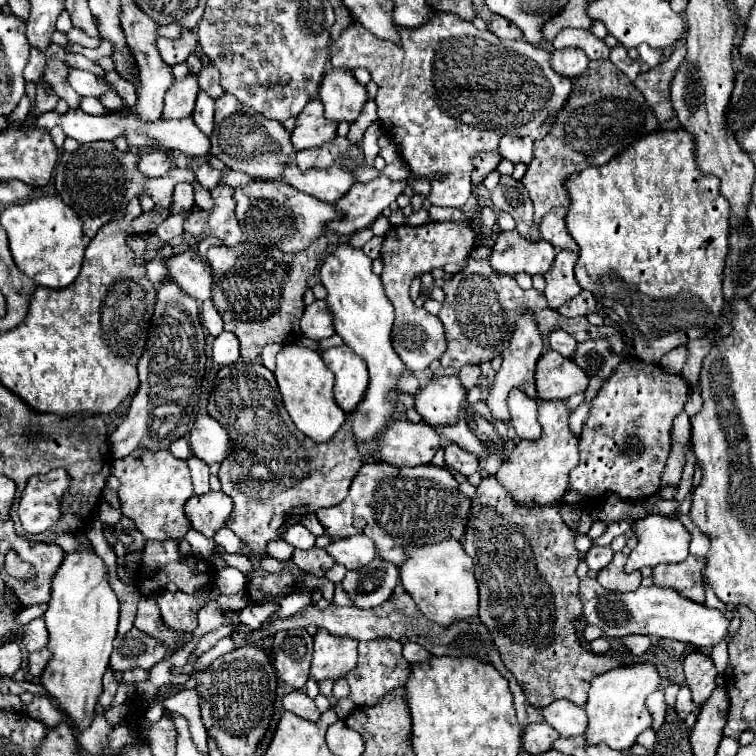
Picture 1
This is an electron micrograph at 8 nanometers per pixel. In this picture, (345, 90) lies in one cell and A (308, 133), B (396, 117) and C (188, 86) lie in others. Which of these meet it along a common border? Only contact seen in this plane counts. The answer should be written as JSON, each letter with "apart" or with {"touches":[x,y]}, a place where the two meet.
{"A":{"touches":[324,114]},"B":{"touches":[340,67]},"C":"apart"}

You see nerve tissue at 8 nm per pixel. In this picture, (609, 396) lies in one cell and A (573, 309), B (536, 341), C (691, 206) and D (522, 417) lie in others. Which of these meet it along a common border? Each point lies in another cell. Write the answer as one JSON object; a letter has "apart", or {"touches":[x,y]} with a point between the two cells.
{"A":"apart","B":"apart","C":{"touches":[647,362]},"D":"apart"}

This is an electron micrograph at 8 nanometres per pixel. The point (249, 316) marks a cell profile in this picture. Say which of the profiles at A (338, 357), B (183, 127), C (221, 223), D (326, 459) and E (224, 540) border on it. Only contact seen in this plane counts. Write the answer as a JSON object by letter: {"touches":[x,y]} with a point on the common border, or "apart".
{"A":"apart","B":"apart","C":{"touches":[233,245]},"D":{"touches":[248,361]},"E":"apart"}

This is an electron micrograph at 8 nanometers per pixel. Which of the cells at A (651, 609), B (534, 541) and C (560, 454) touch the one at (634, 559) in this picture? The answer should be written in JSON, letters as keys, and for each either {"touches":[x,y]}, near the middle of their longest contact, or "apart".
{"A":"apart","B":"apart","C":"apart"}

